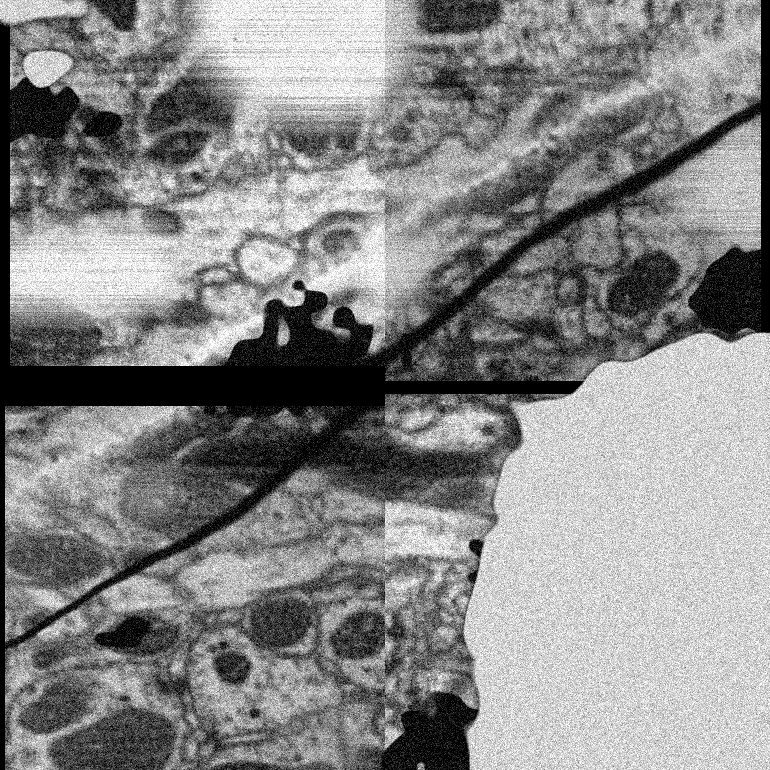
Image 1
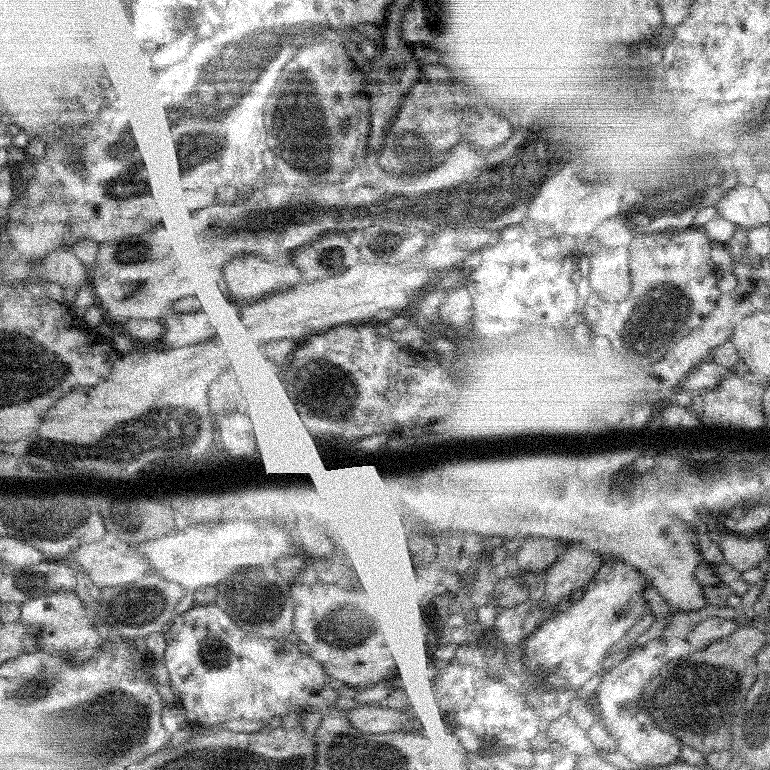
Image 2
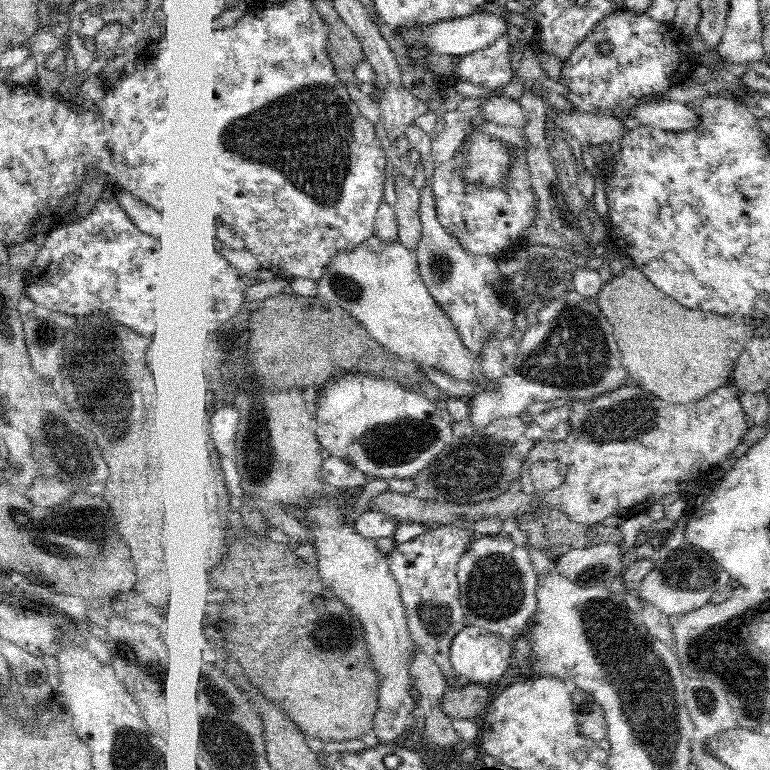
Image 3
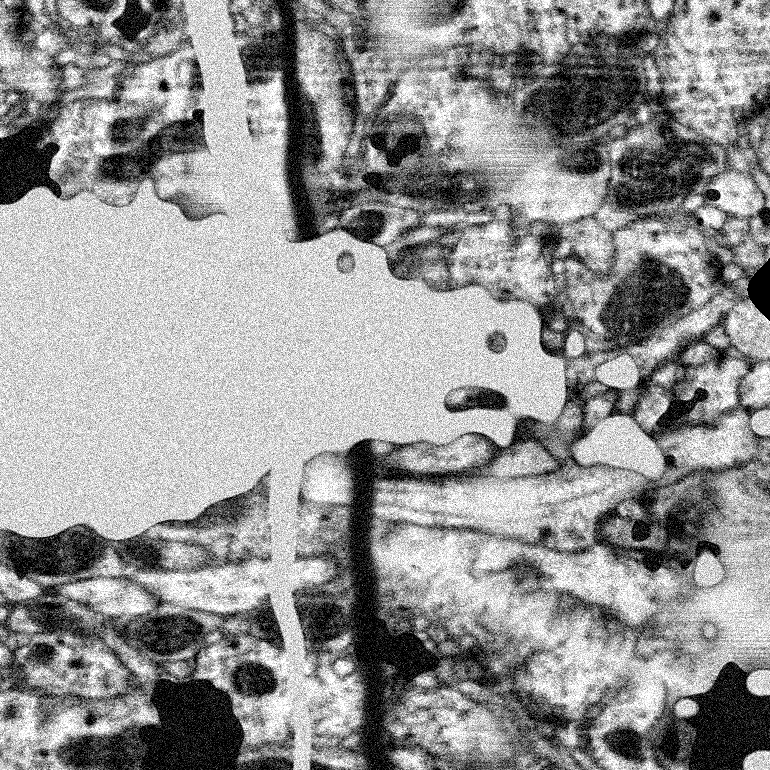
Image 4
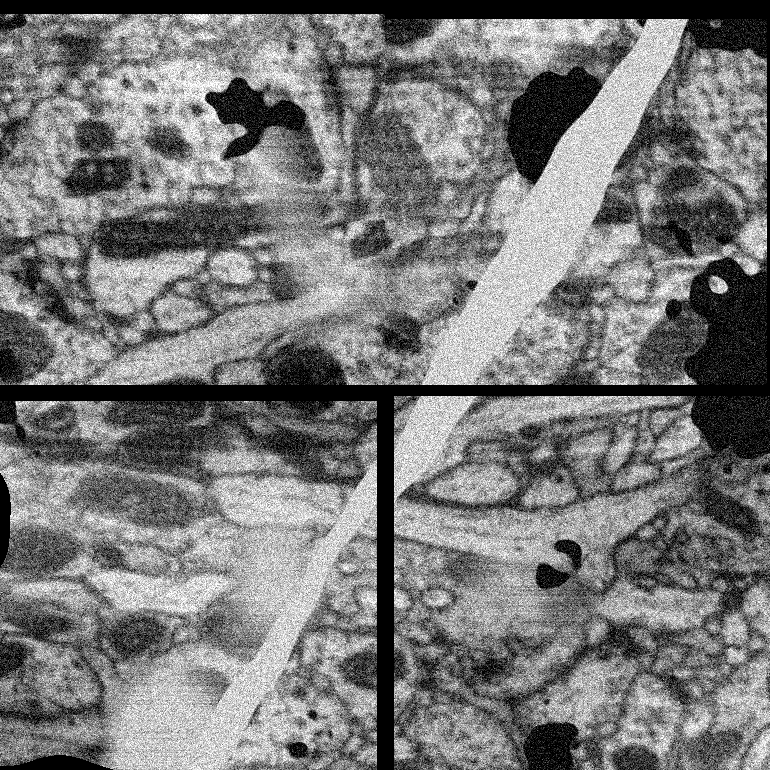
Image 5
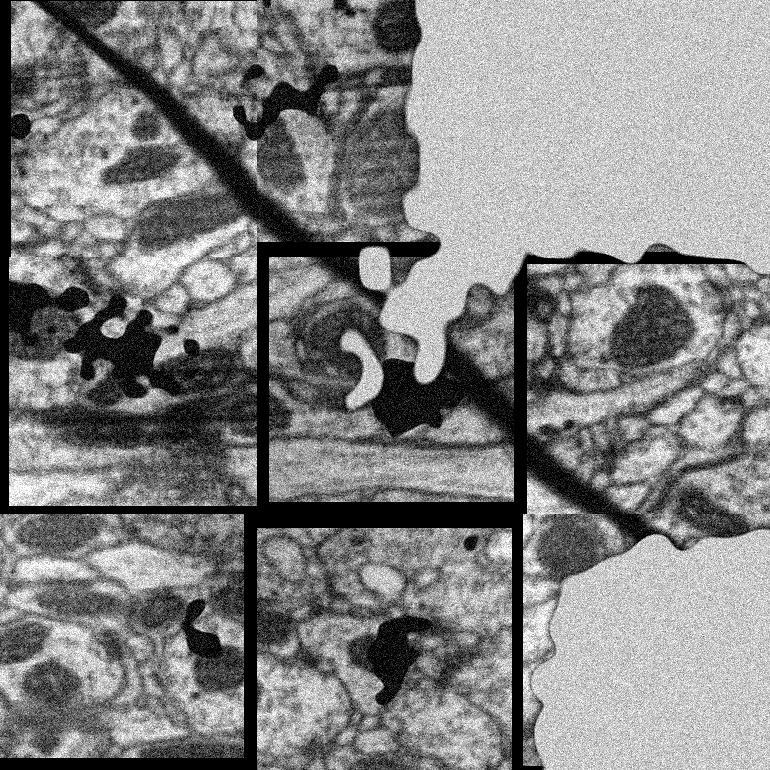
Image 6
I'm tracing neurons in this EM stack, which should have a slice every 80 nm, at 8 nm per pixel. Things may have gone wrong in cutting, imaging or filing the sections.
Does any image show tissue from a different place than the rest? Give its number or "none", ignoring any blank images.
3

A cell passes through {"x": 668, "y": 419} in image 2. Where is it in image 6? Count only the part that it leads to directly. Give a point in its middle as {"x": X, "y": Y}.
{"x": 650, "y": 458}

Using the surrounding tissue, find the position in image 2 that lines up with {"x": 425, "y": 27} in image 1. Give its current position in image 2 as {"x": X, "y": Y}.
{"x": 437, "y": 20}

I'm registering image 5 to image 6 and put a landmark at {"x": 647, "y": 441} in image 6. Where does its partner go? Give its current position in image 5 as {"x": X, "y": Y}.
{"x": 670, "y": 432}

